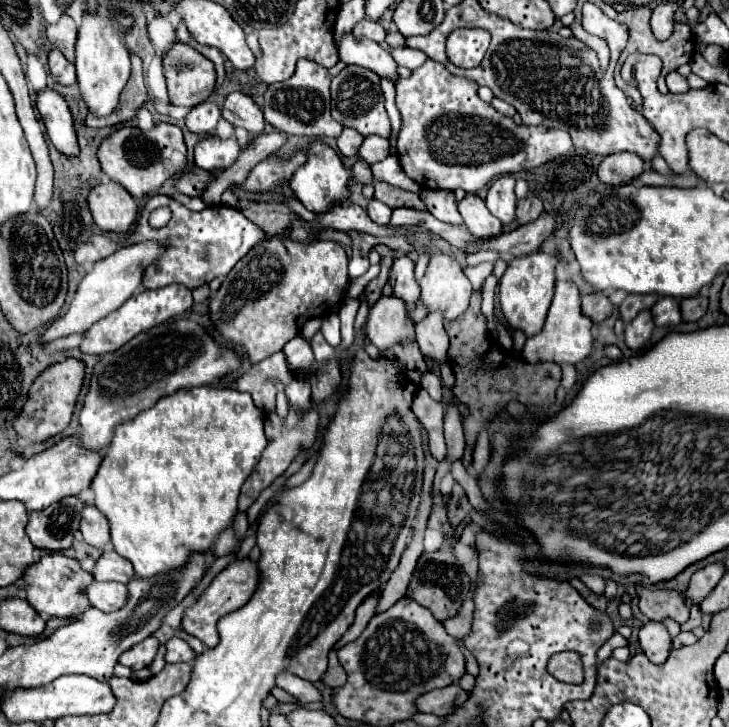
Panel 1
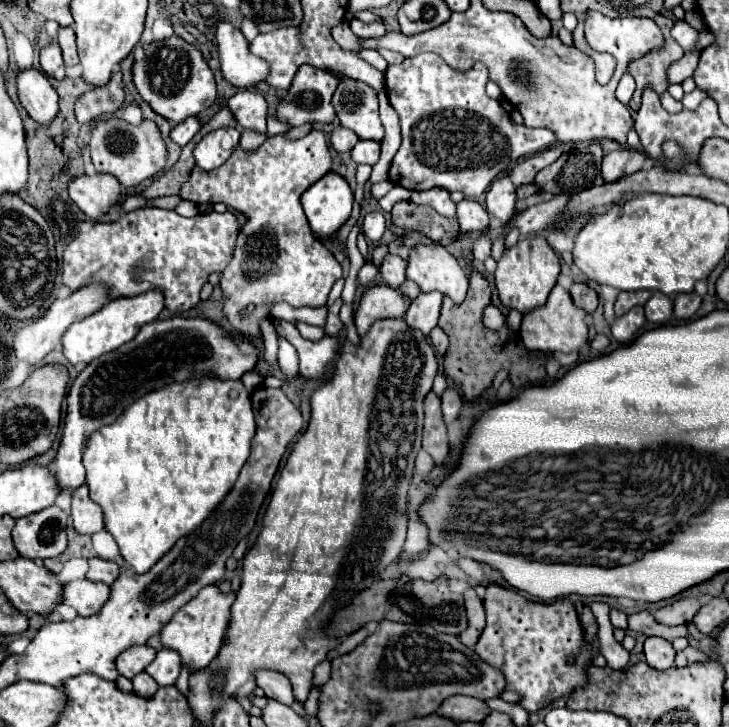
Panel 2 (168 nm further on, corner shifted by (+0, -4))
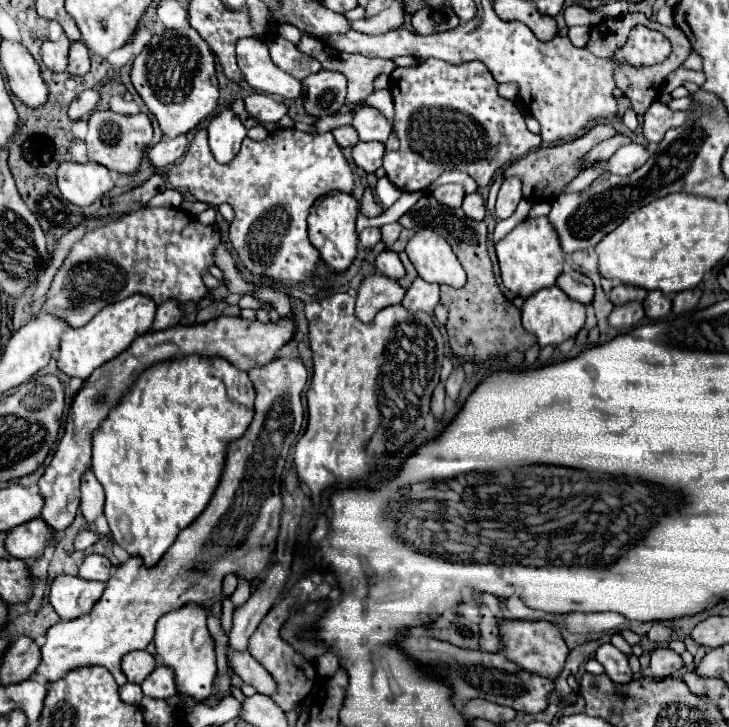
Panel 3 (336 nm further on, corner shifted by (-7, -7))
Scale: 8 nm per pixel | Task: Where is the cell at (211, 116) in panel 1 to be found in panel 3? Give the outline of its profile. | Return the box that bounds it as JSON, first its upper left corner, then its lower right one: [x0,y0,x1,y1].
[148,135,188,167]

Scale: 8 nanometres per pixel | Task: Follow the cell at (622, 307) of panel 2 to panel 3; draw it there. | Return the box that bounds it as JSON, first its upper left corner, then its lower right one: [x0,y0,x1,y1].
[610,285,648,307]

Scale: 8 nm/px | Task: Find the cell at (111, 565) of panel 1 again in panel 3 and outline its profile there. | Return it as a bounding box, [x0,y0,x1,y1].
[80,555,112,581]

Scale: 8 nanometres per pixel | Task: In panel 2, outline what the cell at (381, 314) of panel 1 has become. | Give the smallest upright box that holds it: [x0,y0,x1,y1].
[355,284,409,336]

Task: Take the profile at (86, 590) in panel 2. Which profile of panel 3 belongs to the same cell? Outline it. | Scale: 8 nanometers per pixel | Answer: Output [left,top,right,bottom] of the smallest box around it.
[50,575,106,619]

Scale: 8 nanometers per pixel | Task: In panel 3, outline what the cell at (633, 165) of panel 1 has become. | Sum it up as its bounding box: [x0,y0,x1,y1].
[608,143,648,175]

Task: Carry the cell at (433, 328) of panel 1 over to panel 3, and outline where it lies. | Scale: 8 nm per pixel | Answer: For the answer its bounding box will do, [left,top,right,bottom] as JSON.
[402,277,440,315]

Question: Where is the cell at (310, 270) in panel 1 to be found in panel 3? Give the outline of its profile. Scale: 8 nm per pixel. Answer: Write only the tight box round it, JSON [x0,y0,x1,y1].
[166,129,354,283]

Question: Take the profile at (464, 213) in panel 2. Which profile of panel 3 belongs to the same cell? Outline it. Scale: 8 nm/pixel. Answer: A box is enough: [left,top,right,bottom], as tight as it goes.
[462,193,486,221]

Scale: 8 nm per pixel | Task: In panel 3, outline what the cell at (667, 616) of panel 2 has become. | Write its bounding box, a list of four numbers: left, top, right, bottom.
[648,621,672,643]

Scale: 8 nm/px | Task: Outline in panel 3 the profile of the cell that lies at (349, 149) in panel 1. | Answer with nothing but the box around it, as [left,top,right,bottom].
[332,125,360,149]

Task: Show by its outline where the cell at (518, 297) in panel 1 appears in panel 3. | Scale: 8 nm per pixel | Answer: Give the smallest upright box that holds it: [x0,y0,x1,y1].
[496,217,564,299]

